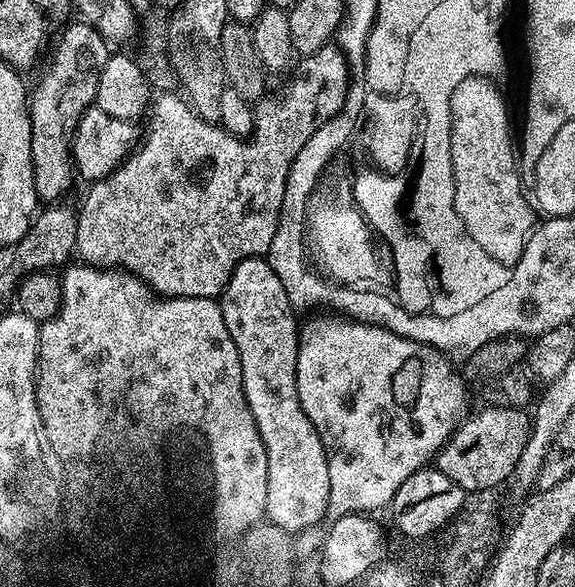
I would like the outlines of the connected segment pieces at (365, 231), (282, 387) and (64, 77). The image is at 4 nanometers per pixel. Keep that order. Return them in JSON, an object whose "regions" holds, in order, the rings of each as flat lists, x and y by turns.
{"regions":[[[336,166,329,167,328,171,324,173,323,176,320,178,319,184,316,186,316,191,312,197,312,203,309,205,308,208,308,219,306,221,306,232,307,235,310,237,310,248,316,251,316,260,320,265,318,265,319,271,323,273,327,279,337,283,345,285,349,288,359,288,361,290,380,290,383,289,385,286,384,283,389,283,390,280,390,268,387,263,384,264,380,261,380,252,376,249,377,241,374,239,374,233,371,228,369,228,366,221,364,221,364,216,360,213,360,208,356,204,356,199,354,198,354,194,352,193,352,181,353,177,351,175,347,176,344,172,339,172,336,169]],[[259,256,243,260,239,264,230,282,220,293,218,303,222,310,222,318,226,318,226,330,230,330,230,338,234,338,234,346,238,346,238,358,242,358,244,393,250,410,254,414,258,432,262,434,266,446,267,519,271,523,282,526,287,532,299,534,307,528,314,527,327,512,330,512,332,475,328,465,328,452,324,449,322,438,310,422,306,410,302,410,302,402,298,396,296,367,298,366,300,338,298,324,296,328,297,309,293,308,286,294,286,286,282,286,282,278,278,278,278,274,272,269,267,259]],[[83,22,69,23,64,33,60,36,60,42,52,52,52,61,48,69,40,76,40,81,30,92,30,111,32,113,32,141,30,142,30,154,34,166,34,178,36,179,36,194,41,201,56,202,68,192,68,187,74,180,74,167,72,149,70,147,76,128,79,125,84,112,93,107,96,102,98,80,102,70,106,66,110,55,109,45,105,44,102,34]]]}

